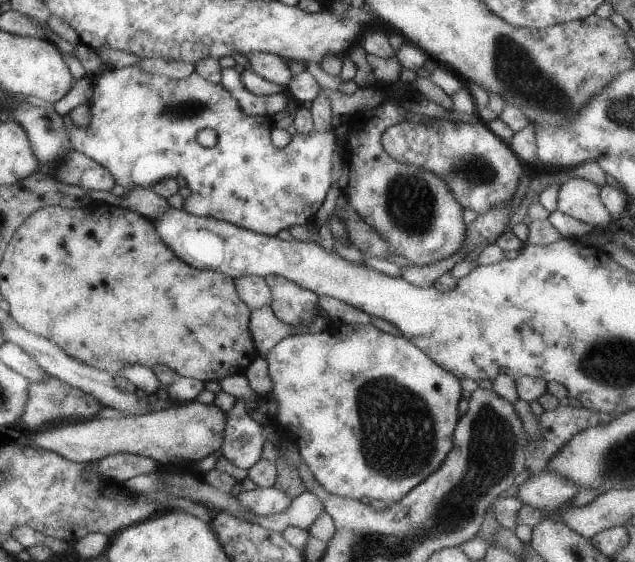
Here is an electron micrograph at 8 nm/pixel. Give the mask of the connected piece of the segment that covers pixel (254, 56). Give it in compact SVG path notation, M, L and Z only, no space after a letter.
M255 52L246 53L245 57L248 60L250 70L267 81L284 87L290 80L290 71L288 71L286 61L281 56L267 52Z

